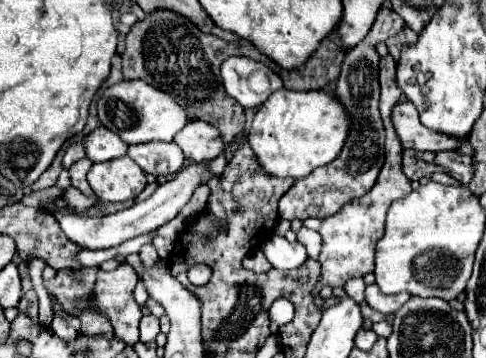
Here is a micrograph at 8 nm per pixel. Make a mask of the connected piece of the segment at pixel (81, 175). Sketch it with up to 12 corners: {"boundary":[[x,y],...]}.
{"boundary":[[88,158],[78,160],[70,168],[72,186],[94,196],[90,192],[86,174],[92,166]]}

